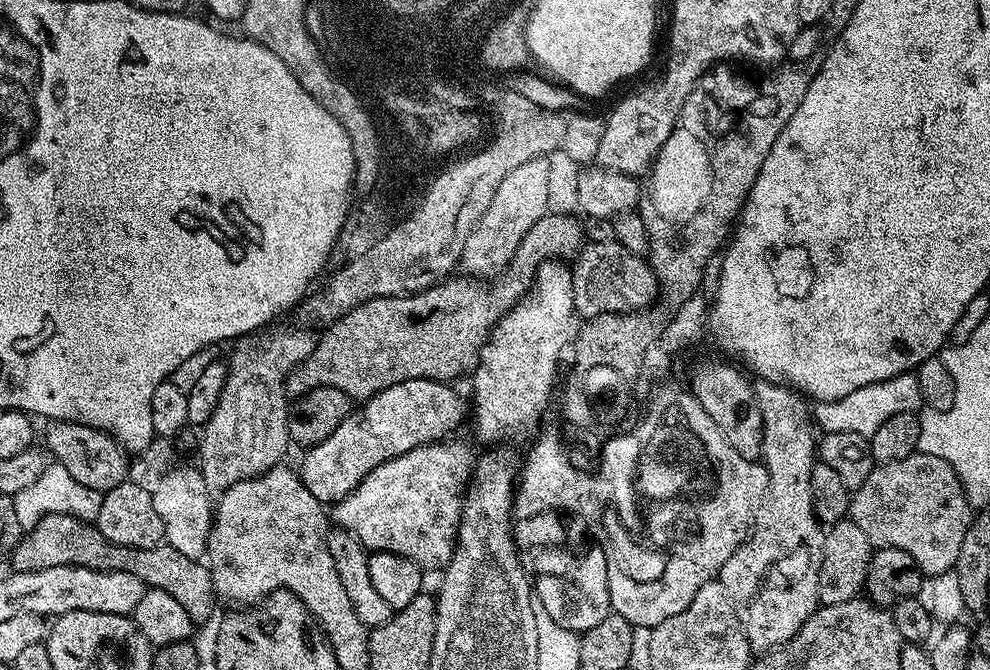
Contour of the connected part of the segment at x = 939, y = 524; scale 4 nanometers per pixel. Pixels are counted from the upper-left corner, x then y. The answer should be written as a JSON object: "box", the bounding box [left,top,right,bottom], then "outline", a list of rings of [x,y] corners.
{"box":[848,450,974,578],"outline":[[[917,450],[906,458],[876,464],[870,478],[851,493],[848,516],[866,533],[866,538],[870,538],[873,549],[906,550],[921,573],[931,578],[955,569],[958,550],[962,550],[962,538],[966,538],[966,530],[970,530],[974,519],[974,509],[962,490],[958,474],[954,474],[954,466],[942,458],[934,458],[934,454]]]}

